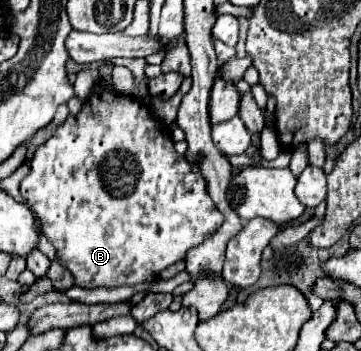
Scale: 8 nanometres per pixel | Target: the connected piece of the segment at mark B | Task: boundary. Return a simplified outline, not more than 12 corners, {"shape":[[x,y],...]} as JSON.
{"shape":[[98,86],[20,192],[80,288],[222,224],[150,106]]}

